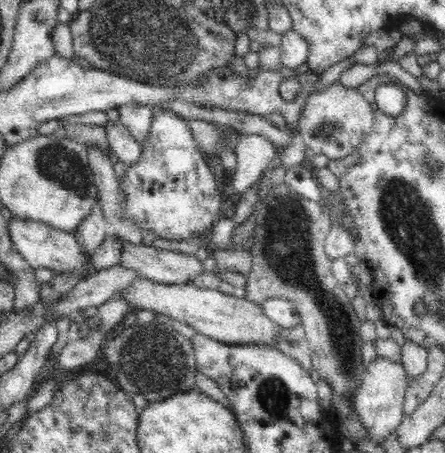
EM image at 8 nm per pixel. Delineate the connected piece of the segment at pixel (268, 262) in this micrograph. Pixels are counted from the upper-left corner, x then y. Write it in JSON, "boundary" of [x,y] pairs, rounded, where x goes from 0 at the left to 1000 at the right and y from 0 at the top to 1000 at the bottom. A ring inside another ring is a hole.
{"boundary":[[[640,397],[611,404],[604,426],[584,442],[584,455],[575,464],[573,532],[562,556],[566,578],[562,600],[553,607],[548,649],[539,658],[578,673],[616,656],[652,662],[683,720],[699,770],[701,806],[717,823],[719,834],[737,841],[751,859],[751,907],[769,918],[784,907],[789,892],[766,874],[766,868],[778,863],[780,854],[809,845],[816,817],[822,815],[811,797],[816,764],[816,753],[807,742],[811,711],[789,664],[778,658],[771,631],[755,623],[742,574],[733,572],[733,563],[728,563],[728,534],[746,497],[746,479],[730,464],[726,450],[679,433]]]}

